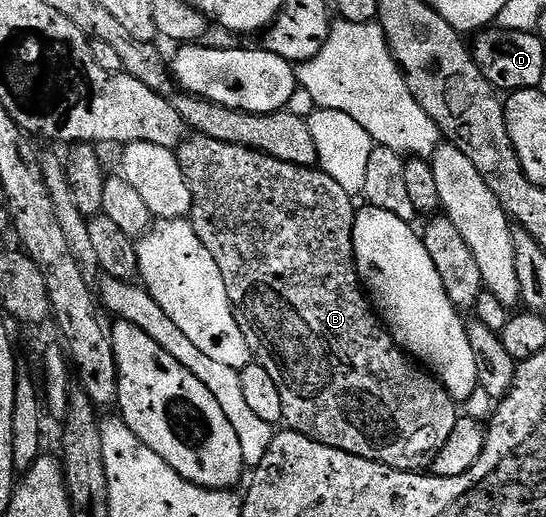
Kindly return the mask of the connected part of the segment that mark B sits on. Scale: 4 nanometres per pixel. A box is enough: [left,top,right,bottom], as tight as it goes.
[176,134,460,473]

